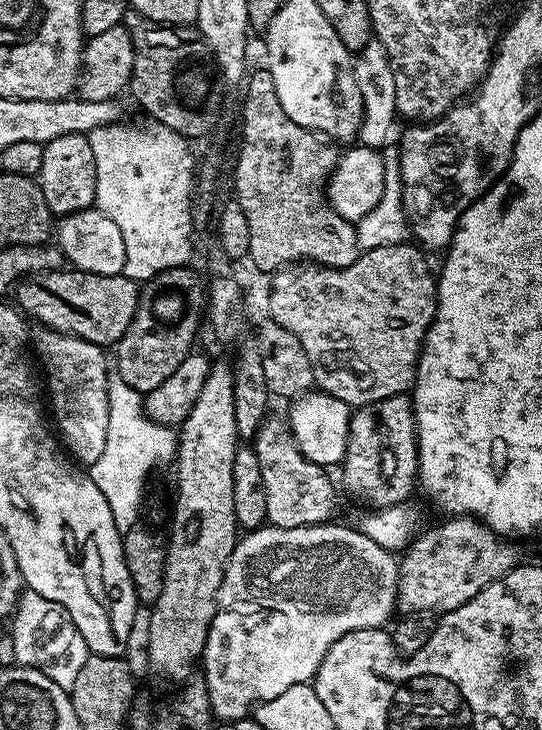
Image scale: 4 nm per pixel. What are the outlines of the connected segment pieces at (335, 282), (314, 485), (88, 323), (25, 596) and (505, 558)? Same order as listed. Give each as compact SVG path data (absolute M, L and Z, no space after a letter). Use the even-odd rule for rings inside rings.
M412 242L387 244L386 246L361 251L357 260L345 268L326 268L322 264L297 262L271 273L272 289L268 292L267 315L274 322L278 322L278 326L286 326L286 330L290 330L290 334L294 334L294 338L298 338L298 342L302 342L302 350L306 350L306 355L310 357L310 366L314 370L314 378L316 379L315 387L319 391L330 394L334 398L346 402L349 406L359 406L362 404L377 404L382 398L407 393L415 384L416 363L420 361L420 350L424 346L424 334L428 331L428 327L432 325L432 320L436 316L437 277L434 275L433 269L432 272L428 269L428 260L423 254L425 255Z
M269 415L254 441L258 466L262 470L262 486L266 486L267 523L274 528L298 529L327 523L336 506L336 490L326 474L327 469L310 462L293 440L287 419Z
M75 270L64 271L37 272L23 277L14 288L15 307L25 317L33 316L37 325L69 332L71 336L101 346L119 344L138 310L141 285L123 274L107 276Z
M23 589L10 622L13 636L13 654L21 667L36 668L44 672L52 682L70 692L86 658L90 655L85 639L79 634L64 608L49 599L42 598L37 591Z
M475 516L444 518L437 528L428 528L423 532L424 529L398 560L398 604L408 614L443 614L458 610L458 606L470 602L474 594L502 578L522 560L509 537L499 536Z

